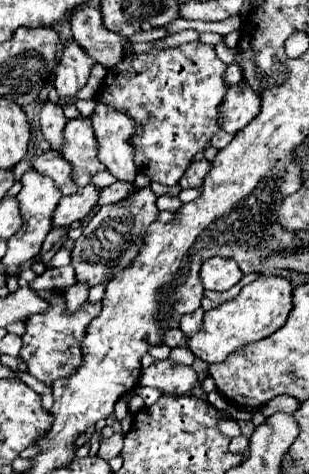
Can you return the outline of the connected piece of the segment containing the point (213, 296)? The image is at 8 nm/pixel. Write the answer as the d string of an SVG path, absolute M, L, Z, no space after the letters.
M241 279L241 281L239 281L235 287L231 287L229 291L223 291L223 293L219 293L219 291L205 291L203 301L201 301L203 309L205 309L205 311L209 311L209 309L219 307L221 303L225 303L225 301L229 301L229 299L237 297L237 295L239 295L239 291L241 291L245 285L247 285L247 283L243 283L243 279Z

